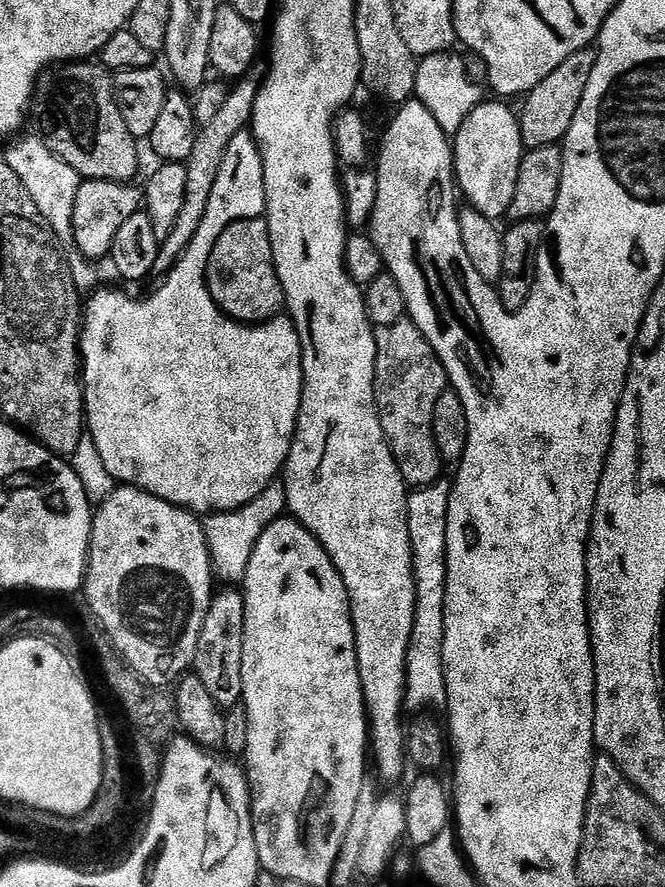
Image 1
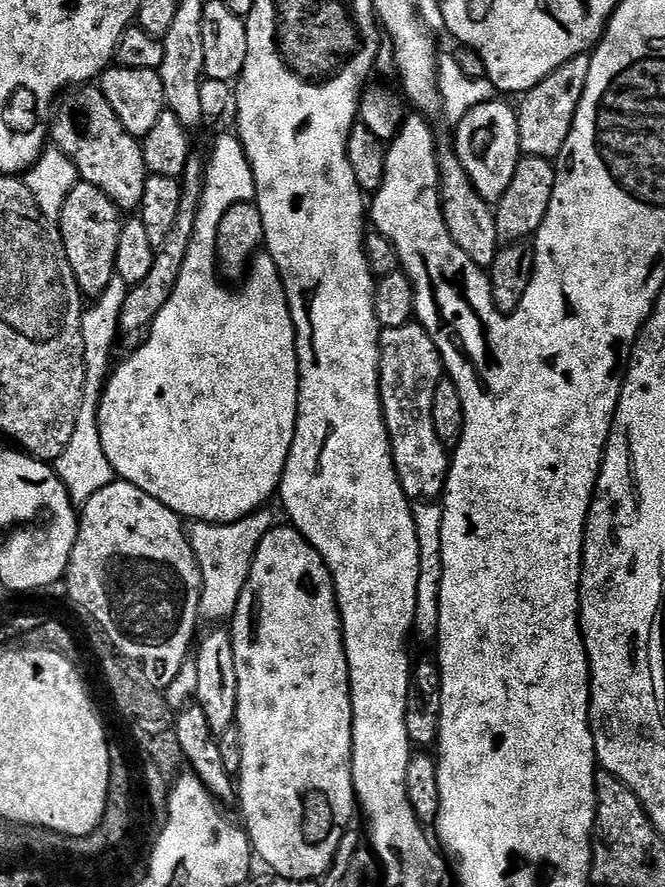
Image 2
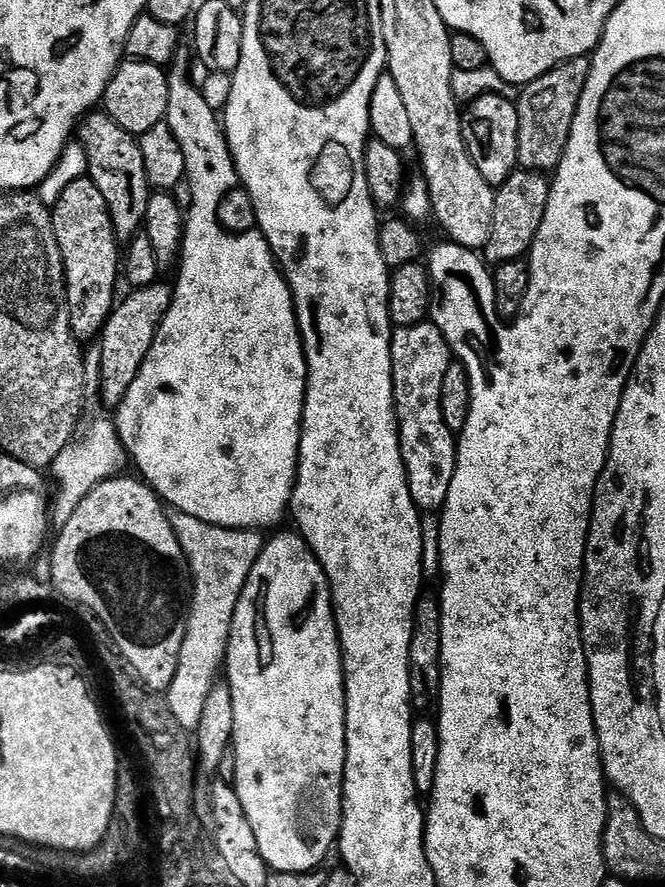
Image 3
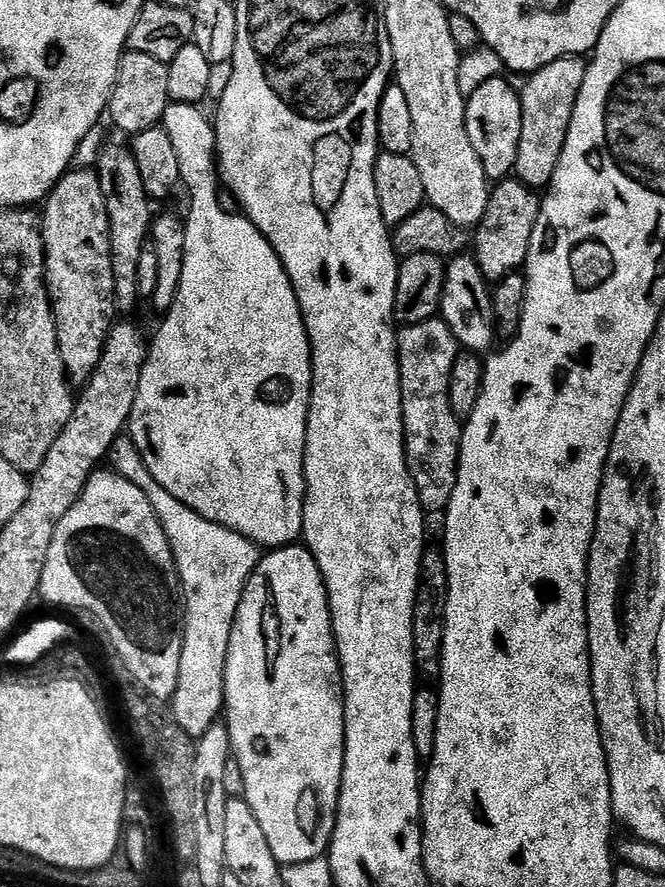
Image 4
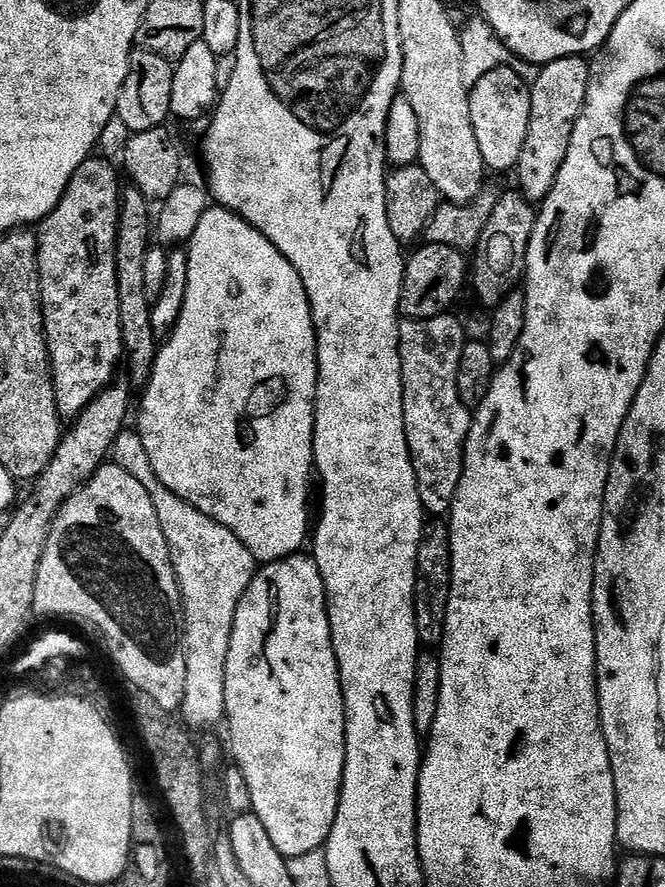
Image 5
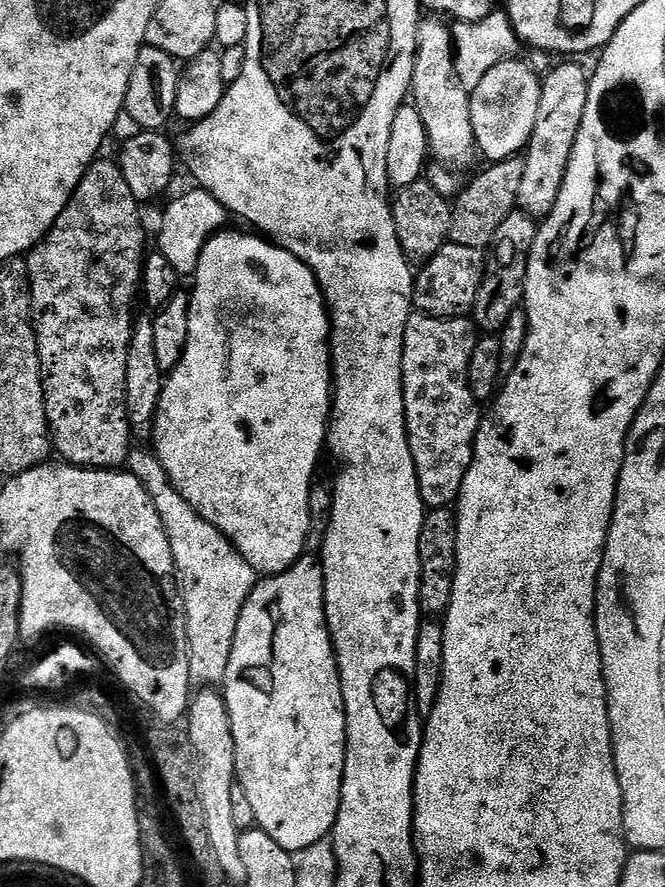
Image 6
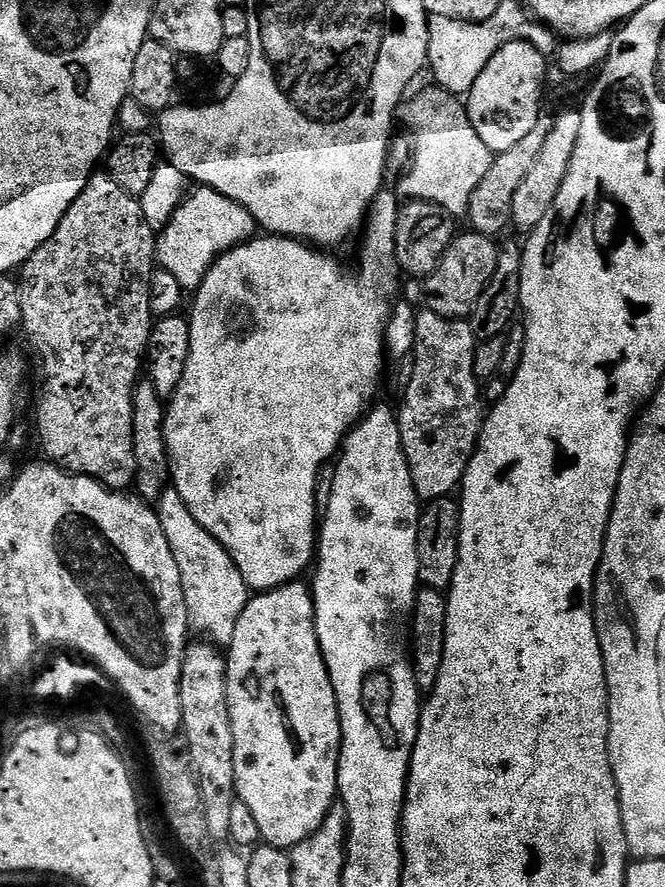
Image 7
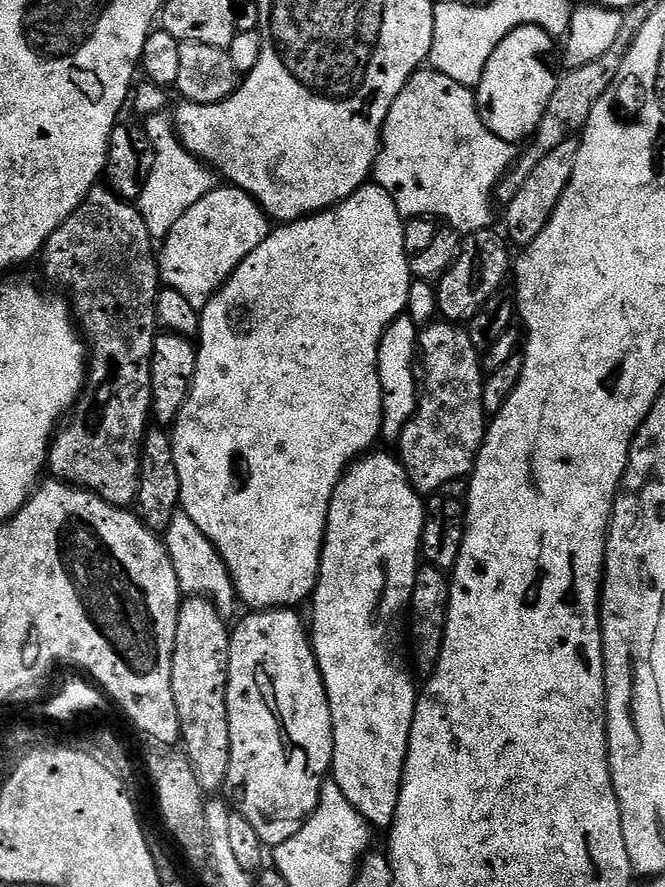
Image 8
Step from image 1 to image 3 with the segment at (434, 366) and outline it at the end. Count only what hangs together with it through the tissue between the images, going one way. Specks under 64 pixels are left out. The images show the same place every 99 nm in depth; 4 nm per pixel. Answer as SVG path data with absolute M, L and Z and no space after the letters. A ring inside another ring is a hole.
M431 322L396 328L392 333L392 377L394 378L394 402L396 403L396 421L400 424L400 449L408 475L410 494L417 508L424 514L436 514L443 509L450 494L450 482L454 482L456 469L457 433L446 426L442 418L442 378L454 362L452 351L448 349L446 338L439 326Z

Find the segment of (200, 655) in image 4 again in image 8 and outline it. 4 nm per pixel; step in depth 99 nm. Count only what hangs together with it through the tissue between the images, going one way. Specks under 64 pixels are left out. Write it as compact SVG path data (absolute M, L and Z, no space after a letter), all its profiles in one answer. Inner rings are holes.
M181 510L177 512L167 532L163 533L162 539L168 547L170 562L174 562L174 574L178 574L181 593L185 597L209 597L215 601L225 618L231 617L231 612L235 610L236 604L238 605L236 587L226 562L222 562L210 538L206 538L206 534L202 534L202 530L198 530L198 526L194 526L194 522L190 522L188 515Z

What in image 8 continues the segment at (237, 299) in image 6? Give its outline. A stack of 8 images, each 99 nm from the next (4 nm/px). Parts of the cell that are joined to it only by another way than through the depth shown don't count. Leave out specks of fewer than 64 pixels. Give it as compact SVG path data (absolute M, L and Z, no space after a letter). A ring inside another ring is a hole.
M379 186L373 187L373 192L369 190L361 190L348 200L343 200L340 204L336 204L333 208L326 209L325 212L313 212L312 215L304 217L303 220L293 220L284 222L279 225L277 230L269 231L266 242L262 242L262 246L258 246L258 250L254 250L254 254L250 254L250 258L246 258L246 262L242 262L238 266L238 270L234 272L231 279L220 288L220 291L213 296L210 303L204 307L200 313L200 335L198 337L198 347L196 349L196 357L198 358L198 366L196 373L192 379L192 388L188 392L186 398L186 406L182 406L179 415L176 416L176 423L171 429L172 449L174 450L174 466L178 466L178 478L182 482L182 494L180 495L180 506L185 514L190 518L190 522L194 522L194 526L198 526L198 530L202 530L202 534L206 534L206 538L210 538L210 542L218 550L218 554L222 558L222 562L226 562L226 566L232 575L232 581L236 587L236 595L241 601L244 600L249 604L249 609L263 610L266 608L292 608L300 606L300 604L309 599L315 593L316 580L320 576L320 559L322 558L322 550L324 549L324 531L328 525L328 511L330 510L330 502L334 490L338 486L338 482L343 478L345 472L352 467L353 463L365 455L373 447L372 444L381 439L381 428L383 422L383 400L382 386L379 384L378 372L378 350L379 343L382 342L384 331L391 326L399 316L405 315L408 299L410 298L410 288L414 281L412 271L408 265L408 255L406 254L406 242L404 241L404 230L406 227L405 217L400 215L398 206L394 206L394 202L390 198L390 194L386 194L386 190L382 190Z

